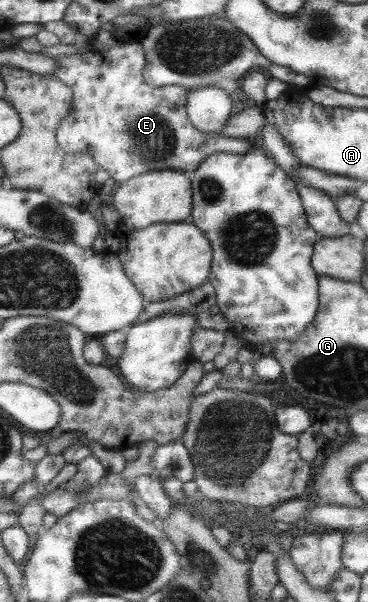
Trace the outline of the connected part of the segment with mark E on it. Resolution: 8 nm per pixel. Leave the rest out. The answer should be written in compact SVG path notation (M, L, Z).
M123 43L115 46L91 46L89 51L55 57L56 68L46 73L46 78L56 78L72 91L72 108L60 122L56 133L57 147L62 156L89 155L99 168L104 168L112 180L124 183L155 170L178 170L191 174L204 159L212 154L248 154L256 147L242 138L230 138L218 133L200 133L187 118L187 94L182 86L170 85L156 88L143 79L146 66L145 50L141 43Z

